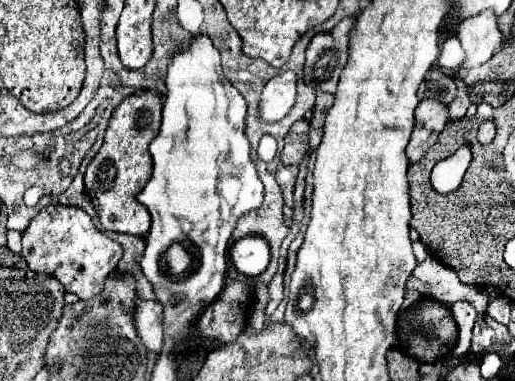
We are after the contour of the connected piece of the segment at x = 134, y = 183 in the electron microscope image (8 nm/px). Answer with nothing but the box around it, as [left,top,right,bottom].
[84,90,162,236]

